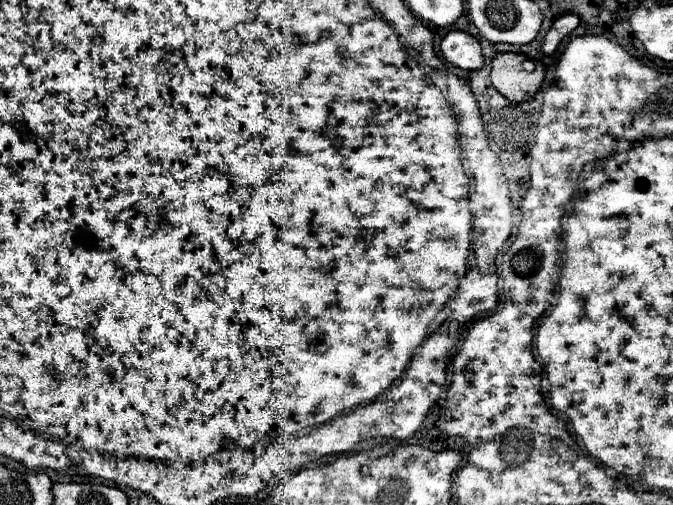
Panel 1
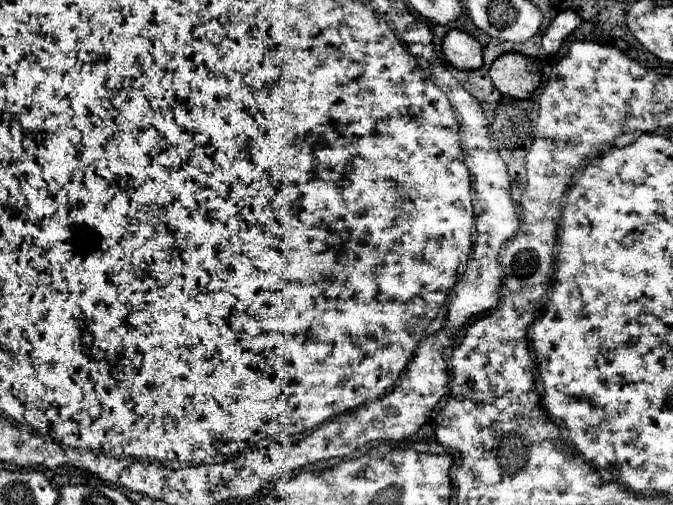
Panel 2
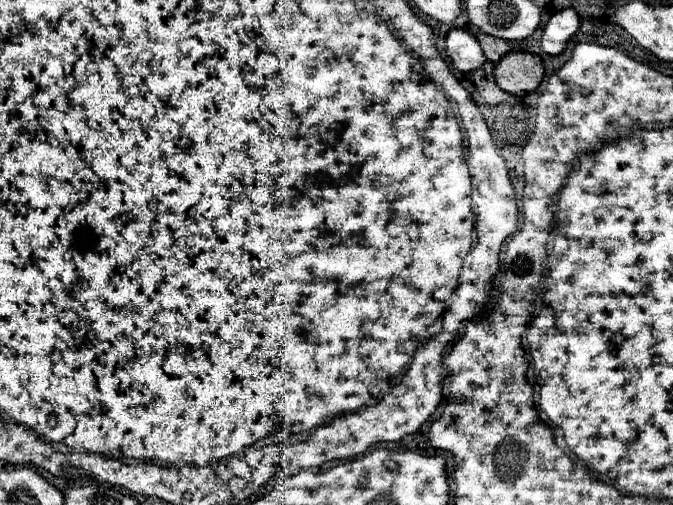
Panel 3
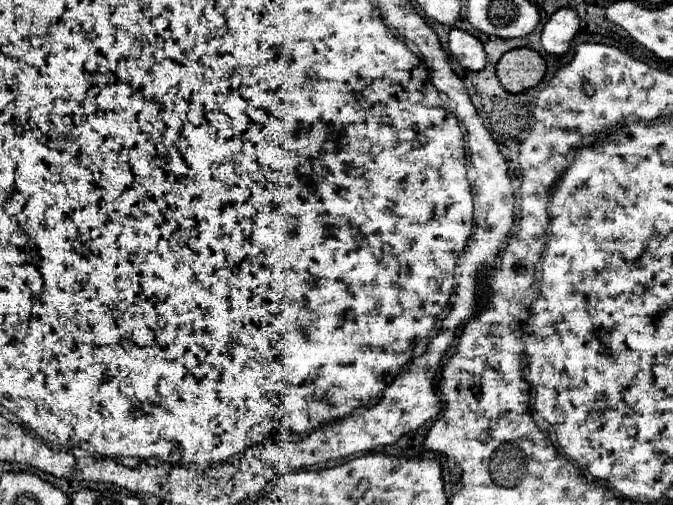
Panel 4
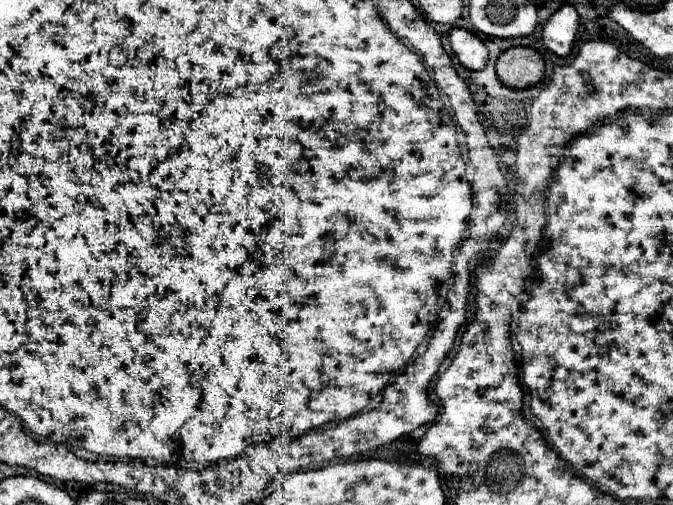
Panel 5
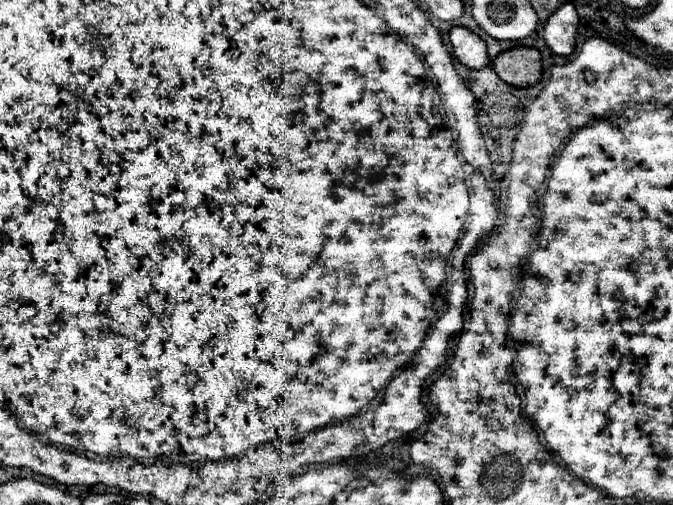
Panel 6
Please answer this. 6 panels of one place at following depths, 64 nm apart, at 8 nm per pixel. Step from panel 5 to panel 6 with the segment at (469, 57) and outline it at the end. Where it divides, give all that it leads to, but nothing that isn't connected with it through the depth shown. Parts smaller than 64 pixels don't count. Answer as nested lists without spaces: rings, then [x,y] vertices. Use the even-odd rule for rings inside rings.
[[[454,26],[450,30],[450,42],[452,42],[456,58],[466,68],[478,70],[478,68],[484,68],[490,62],[490,58],[486,54],[484,40],[478,34],[474,34],[472,30],[468,30],[464,26]]]

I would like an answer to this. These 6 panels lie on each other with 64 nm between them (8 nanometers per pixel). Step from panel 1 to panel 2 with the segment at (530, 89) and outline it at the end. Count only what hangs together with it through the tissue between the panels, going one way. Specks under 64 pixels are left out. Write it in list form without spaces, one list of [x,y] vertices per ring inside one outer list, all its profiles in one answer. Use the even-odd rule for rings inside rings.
[[[508,52],[492,62],[490,78],[502,94],[516,100],[528,100],[532,92],[540,86],[542,68],[536,60],[524,54]]]

